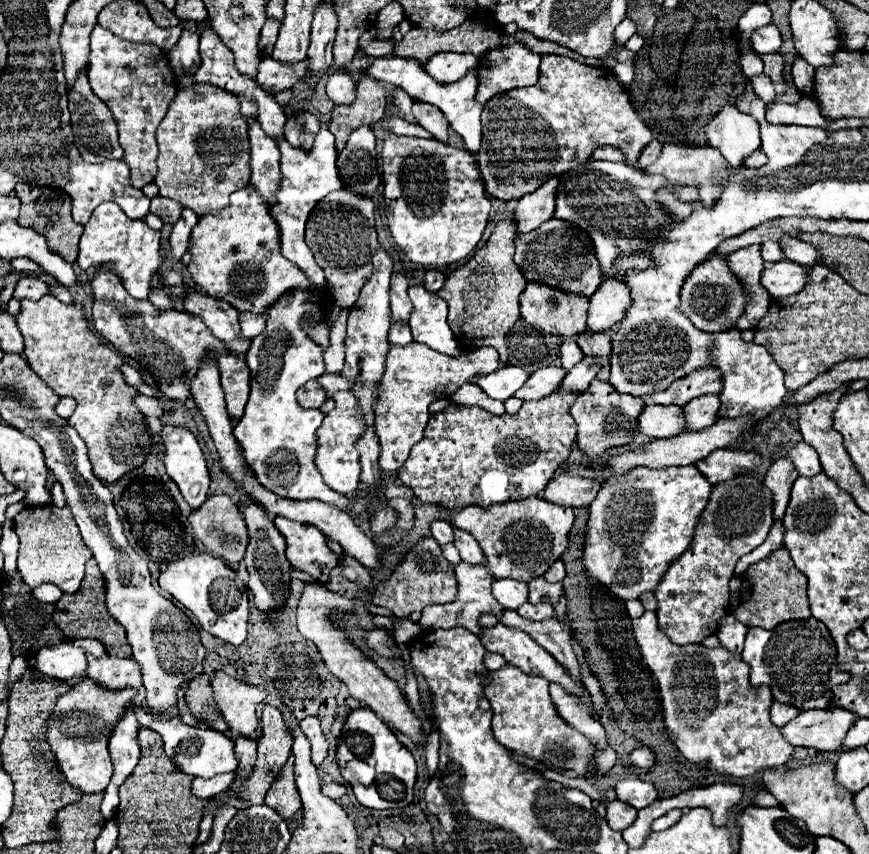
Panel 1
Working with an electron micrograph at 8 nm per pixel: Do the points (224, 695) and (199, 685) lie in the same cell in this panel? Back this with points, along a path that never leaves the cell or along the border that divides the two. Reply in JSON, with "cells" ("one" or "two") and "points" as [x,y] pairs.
{"cells":"two","points":[[211,674],[213,697],[216,701],[216,704],[218,705],[219,711],[222,713],[223,719],[226,721],[226,724],[228,725],[230,734]]}

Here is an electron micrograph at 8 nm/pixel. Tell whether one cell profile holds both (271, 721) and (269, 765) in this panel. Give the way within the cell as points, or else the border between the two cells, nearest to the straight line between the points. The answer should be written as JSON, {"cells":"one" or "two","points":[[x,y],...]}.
{"cells":"one","points":[[273,743]]}

